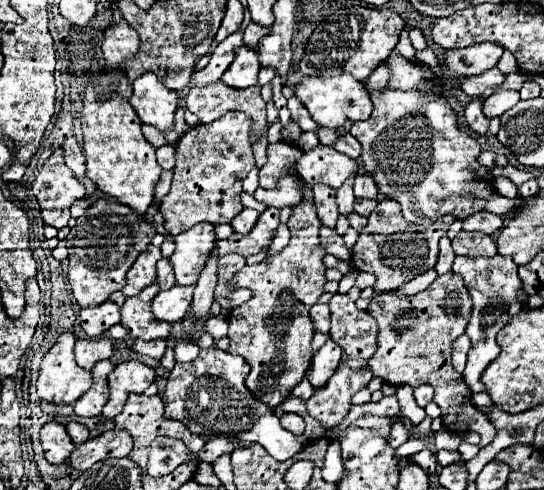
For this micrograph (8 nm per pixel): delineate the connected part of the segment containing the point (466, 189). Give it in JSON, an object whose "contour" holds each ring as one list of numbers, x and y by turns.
{"contour":[[379,89,371,91,373,113,367,121,353,123,351,135,363,147,363,169,379,187,379,195,387,199,395,199,401,205,403,217,415,225,431,225,443,215,453,215,457,219,465,219,477,211,493,211,497,215,511,215,517,211,525,199,507,199,499,195,493,187,493,175,487,167,477,163,481,147,477,139,457,125,457,115,447,103,447,99,429,93,421,95,421,91,389,91]]}

